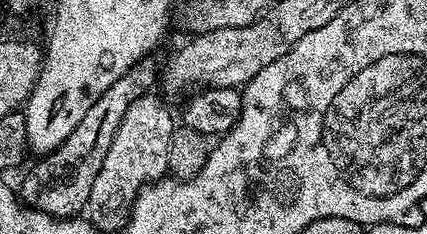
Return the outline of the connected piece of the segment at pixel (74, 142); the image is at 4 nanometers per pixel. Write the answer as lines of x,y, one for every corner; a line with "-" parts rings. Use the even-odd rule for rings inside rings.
154,57
142,58
137,64
131,66
121,80
113,80
105,92
85,117
81,124
69,132
69,136
56,150
38,159
39,163
23,178
21,198
33,210
40,210
54,218
74,218
87,210
87,201
93,187
93,180
108,155
109,146
113,136
117,135
118,125
125,117
125,112
135,100
144,94
154,91
161,78
160,63
155,63

